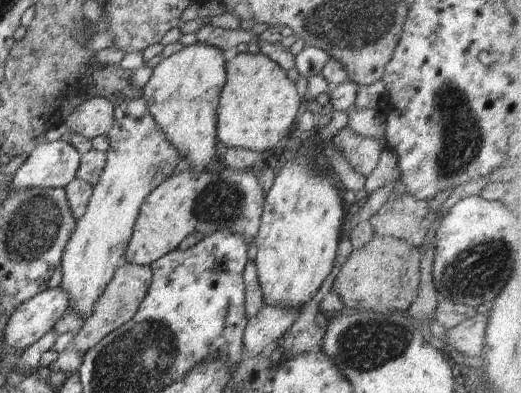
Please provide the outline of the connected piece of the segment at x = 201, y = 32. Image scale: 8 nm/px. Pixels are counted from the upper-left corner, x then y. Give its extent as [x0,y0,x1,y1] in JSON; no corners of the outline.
[196,25,258,60]

